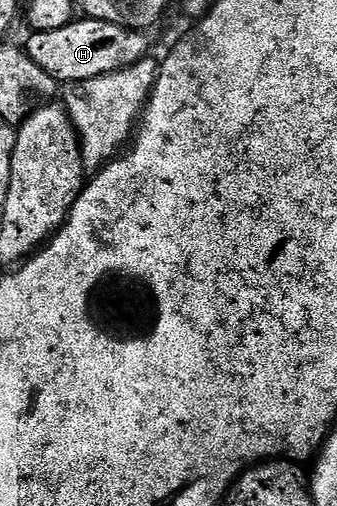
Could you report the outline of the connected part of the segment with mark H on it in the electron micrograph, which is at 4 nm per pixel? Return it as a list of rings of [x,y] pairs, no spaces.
[[[77,18],[62,26],[62,30],[32,32],[26,51],[38,66],[42,66],[42,70],[46,70],[46,74],[50,74],[50,78],[67,86],[117,72],[145,59],[149,55],[148,35],[147,31],[123,28],[114,22]]]

